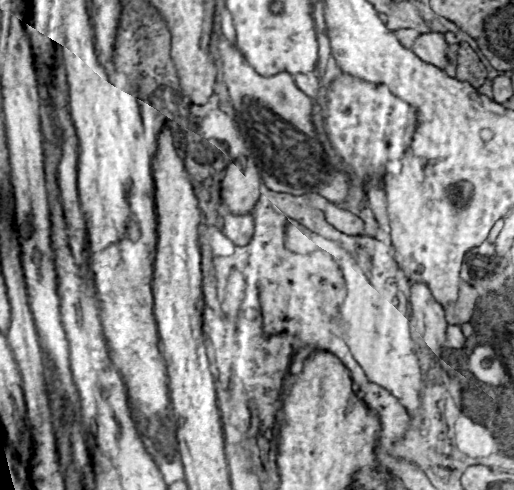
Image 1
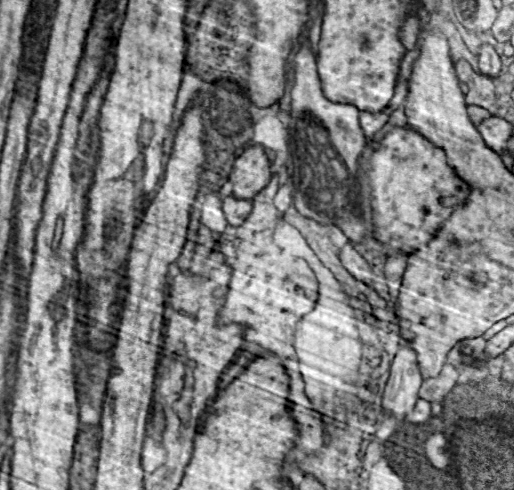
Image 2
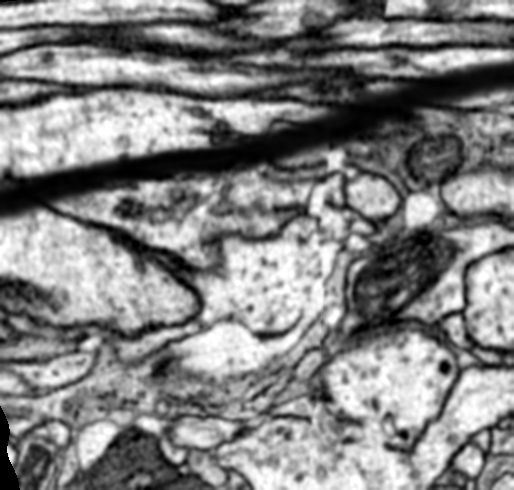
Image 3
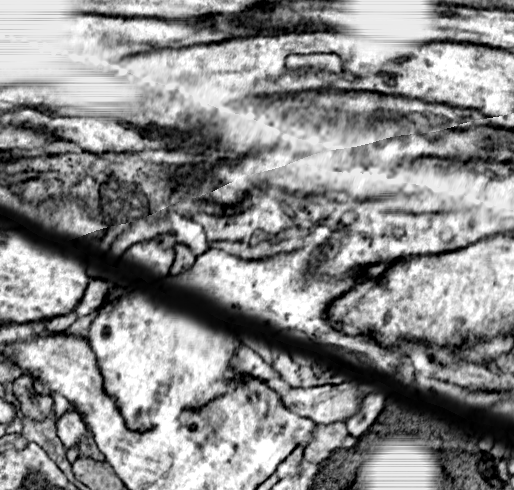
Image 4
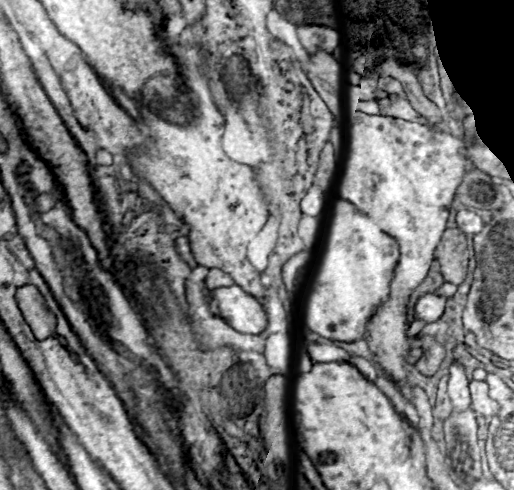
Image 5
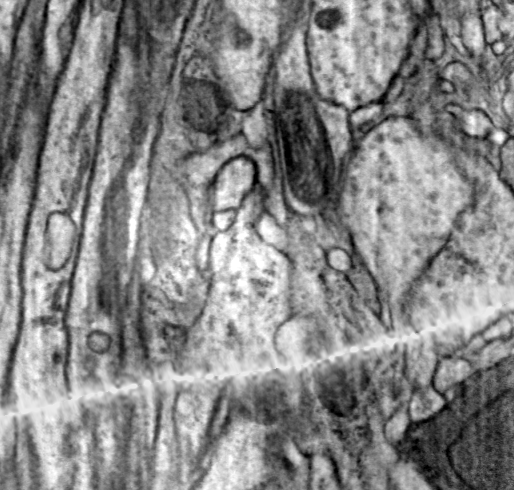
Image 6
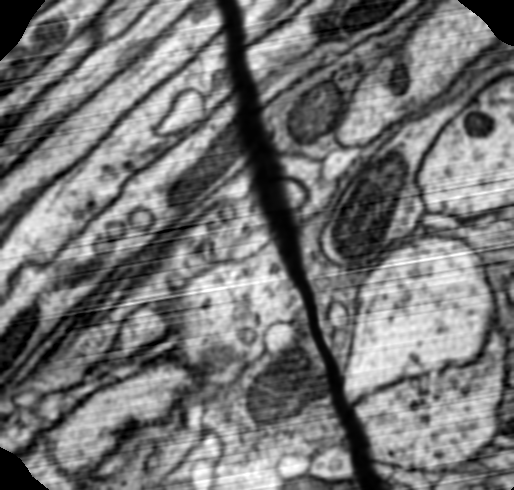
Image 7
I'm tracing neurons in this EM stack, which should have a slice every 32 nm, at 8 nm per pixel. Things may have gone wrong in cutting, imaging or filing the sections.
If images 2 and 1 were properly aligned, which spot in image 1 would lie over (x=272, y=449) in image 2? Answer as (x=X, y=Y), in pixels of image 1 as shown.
(x=355, y=442)

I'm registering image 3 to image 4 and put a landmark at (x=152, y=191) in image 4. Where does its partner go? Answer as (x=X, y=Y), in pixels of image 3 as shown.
(x=408, y=138)

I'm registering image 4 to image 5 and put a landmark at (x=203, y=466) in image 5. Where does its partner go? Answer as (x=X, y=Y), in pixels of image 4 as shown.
(x=82, y=120)

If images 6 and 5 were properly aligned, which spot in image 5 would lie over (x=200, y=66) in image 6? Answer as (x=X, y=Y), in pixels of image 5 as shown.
(x=245, y=431)

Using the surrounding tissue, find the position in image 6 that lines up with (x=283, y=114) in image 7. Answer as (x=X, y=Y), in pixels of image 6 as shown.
(x=179, y=123)

